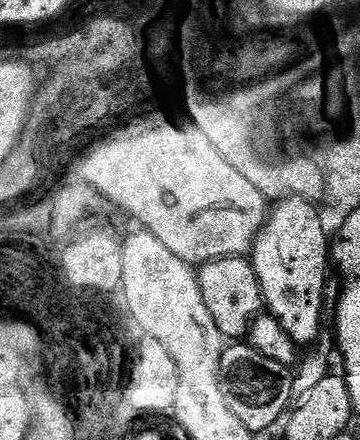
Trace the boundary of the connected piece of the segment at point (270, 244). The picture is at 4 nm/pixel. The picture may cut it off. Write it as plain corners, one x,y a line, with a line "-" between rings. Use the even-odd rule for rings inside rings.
284,198
275,206
278,207
269,211
254,242
254,271
260,280
265,309
280,320
280,328
284,328
299,347
306,348
324,334
322,309
328,305
326,265
331,265
332,250
315,203
305,202
302,198

